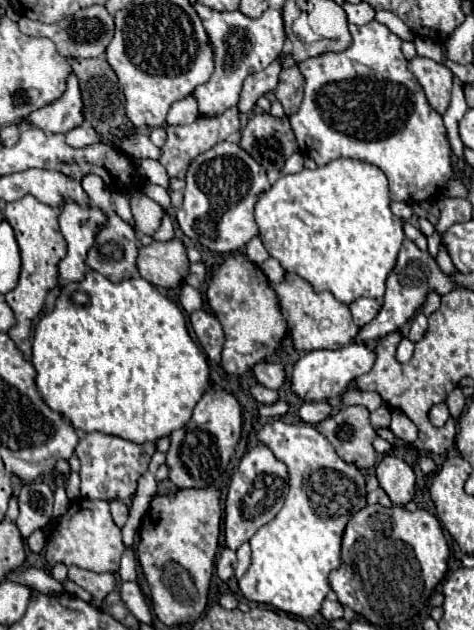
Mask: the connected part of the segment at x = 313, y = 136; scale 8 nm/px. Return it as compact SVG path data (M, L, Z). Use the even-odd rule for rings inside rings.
M377 20L355 26L349 24L353 44L343 52L321 54L299 62L305 80L305 98L297 114L289 116L301 154L313 158L317 166L325 166L337 158L355 158L381 168L389 180L391 200L397 202L425 202L439 194L439 190L455 176L451 164L451 146L439 112L431 108L417 78L409 72L407 60L401 54L401 38L389 32Z

